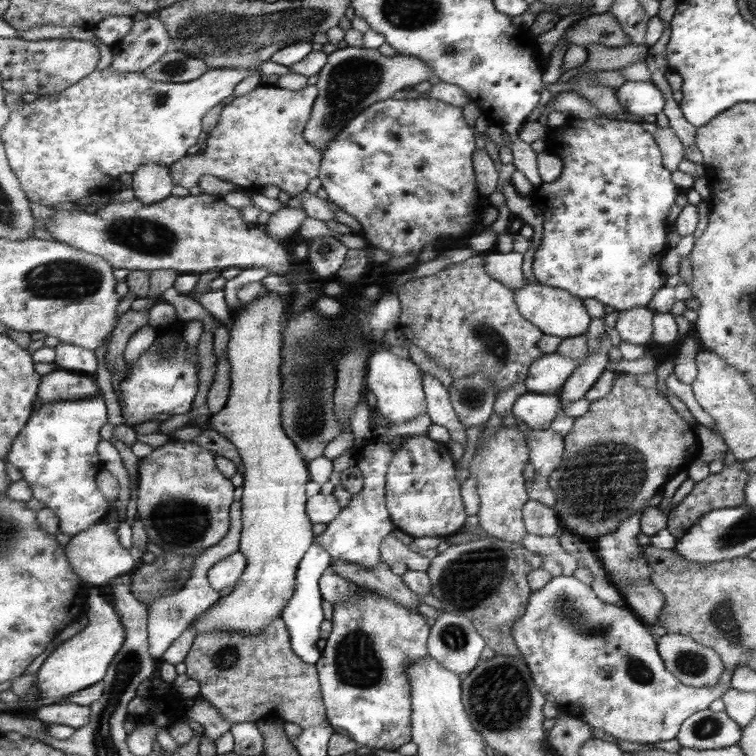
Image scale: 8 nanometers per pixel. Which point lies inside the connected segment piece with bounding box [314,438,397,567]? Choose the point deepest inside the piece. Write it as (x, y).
(355, 536)

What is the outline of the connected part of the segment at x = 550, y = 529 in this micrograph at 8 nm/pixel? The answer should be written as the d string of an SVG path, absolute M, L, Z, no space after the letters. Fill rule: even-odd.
M536 500L526 502L524 522L526 530L536 536L553 537L562 527L556 510Z

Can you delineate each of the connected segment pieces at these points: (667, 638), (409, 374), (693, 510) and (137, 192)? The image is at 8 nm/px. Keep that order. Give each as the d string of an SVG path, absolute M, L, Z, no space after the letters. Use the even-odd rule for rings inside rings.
M666 633L658 638L658 652L664 666L686 686L716 686L725 670L721 656L693 638Z
M378 348L367 364L365 387L377 396L377 411L391 424L402 424L427 413L421 370L412 360L392 354L388 348Z
M736 464L734 468L724 470L724 472L720 472L720 474L710 473L705 480L695 484L694 490L692 490L678 506L669 512L667 529L674 538L680 539L687 533L687 530L692 525L698 523L700 518L705 516L708 512L720 508L740 507L744 502L744 498L746 498L744 488L746 488L748 478L750 478L750 475L742 470L740 464Z
M157 163L146 164L133 173L133 185L135 198L140 199L146 206L164 201L172 197L172 188L175 182L172 170L168 166L160 166Z

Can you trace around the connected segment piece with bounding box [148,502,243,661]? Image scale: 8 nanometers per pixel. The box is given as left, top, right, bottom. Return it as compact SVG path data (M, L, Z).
M234 502L234 504L232 504L232 508L230 508L230 526L226 536L224 536L220 542L217 542L214 546L210 546L210 548L207 548L204 552L196 556L189 582L186 583L182 589L176 590L170 596L155 598L154 602L149 607L149 653L153 655L157 661L160 661L166 649L188 628L189 622L192 619L195 620L202 612L206 612L213 604L216 604L221 597L220 591L210 587L208 570L212 569L214 564L220 562L220 560L226 558L226 556L230 556L230 554L239 550L239 542L243 529L242 510L241 502Z

